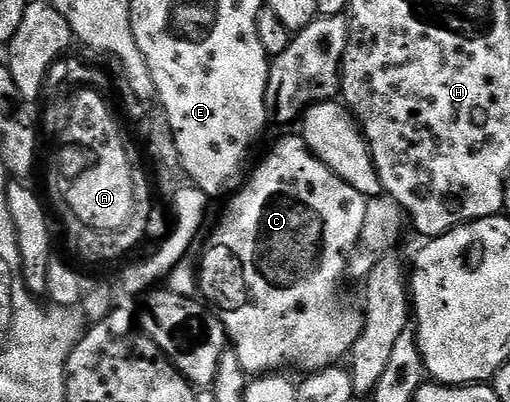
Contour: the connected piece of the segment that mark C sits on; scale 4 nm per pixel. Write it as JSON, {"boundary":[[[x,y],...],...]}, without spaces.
{"boundary":[[[298,134],[287,135],[263,160],[259,168],[246,176],[245,182],[230,196],[231,204],[219,223],[219,228],[211,235],[211,244],[203,251],[202,261],[198,264],[198,290],[202,298],[217,312],[219,320],[227,329],[227,338],[230,346],[237,353],[241,365],[247,370],[248,376],[258,377],[268,373],[279,373],[283,367],[300,367],[303,373],[314,373],[323,371],[326,367],[334,367],[340,361],[346,360],[351,354],[357,337],[361,337],[363,328],[362,310],[350,307],[345,300],[339,296],[339,278],[347,275],[347,258],[357,245],[357,237],[361,237],[361,225],[365,225],[365,205],[368,198],[357,189],[347,184],[345,180],[327,167],[307,147],[306,141]]]}

